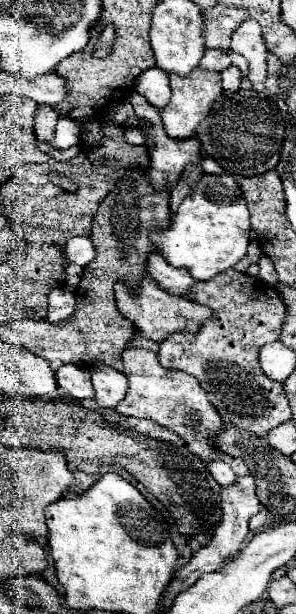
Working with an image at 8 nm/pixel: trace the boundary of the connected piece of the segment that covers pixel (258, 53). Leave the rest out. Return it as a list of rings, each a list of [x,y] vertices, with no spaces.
[[[246,20],[234,34],[230,50],[242,54],[248,60],[248,74],[246,78],[252,84],[266,82],[266,44],[262,40],[262,30],[256,20]]]

